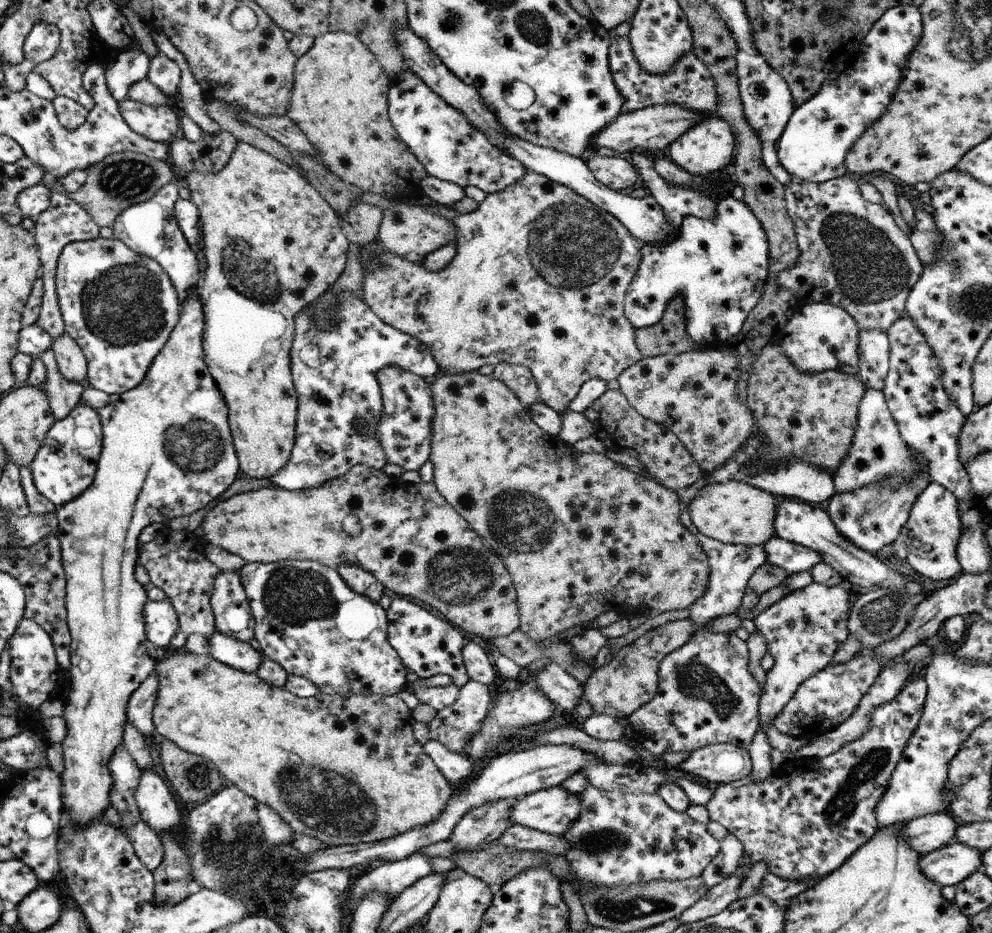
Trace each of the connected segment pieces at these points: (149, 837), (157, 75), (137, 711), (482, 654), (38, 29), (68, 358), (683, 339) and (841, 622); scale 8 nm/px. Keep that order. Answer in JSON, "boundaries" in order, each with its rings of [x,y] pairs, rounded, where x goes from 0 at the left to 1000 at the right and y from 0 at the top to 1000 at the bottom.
{"boundaries":[[[[141,878],[139,883],[135,883],[133,890],[129,892],[137,915],[140,916],[141,922],[155,936],[155,932],[161,928],[166,915],[162,898],[159,894],[155,894],[149,887],[149,883],[145,883],[143,878]]],[[[161,56],[150,63],[149,86],[168,104],[178,103],[180,89],[183,88],[183,74],[177,65]]],[[[155,718],[147,731],[132,745],[131,752],[128,755],[128,774],[136,776],[145,791],[153,789],[156,781],[154,762],[157,742],[159,742],[159,722]]],[[[470,687],[466,692],[466,710],[474,728],[494,735],[501,727],[501,720],[492,696],[477,687]]],[[[44,23],[36,25],[34,32],[30,34],[23,47],[25,64],[37,70],[49,63],[54,58],[56,45],[60,43],[60,39],[61,35],[55,28]]],[[[71,359],[55,362],[51,374],[58,385],[59,399],[68,407],[83,409],[88,405],[88,383],[80,368]]],[[[685,317],[675,322],[665,345],[641,353],[641,371],[648,383],[682,380],[701,375],[693,359],[689,327]]],[[[819,624],[808,632],[790,638],[759,663],[764,677],[774,686],[774,700],[780,707],[779,715],[773,719],[764,752],[764,782],[772,782],[774,797],[778,802],[801,807],[816,796],[811,792],[800,792],[784,785],[780,771],[798,750],[806,733],[838,712],[847,690],[855,684],[855,659],[861,640],[853,626],[836,629]]]]}

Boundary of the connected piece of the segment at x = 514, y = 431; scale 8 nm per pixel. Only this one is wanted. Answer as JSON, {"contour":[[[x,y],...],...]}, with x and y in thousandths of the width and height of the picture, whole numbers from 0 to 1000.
{"contour":[[[482,398],[463,402],[444,399],[433,408],[433,412],[435,429],[438,429],[438,446],[435,446],[432,492],[438,499],[438,521],[452,537],[452,540],[474,562],[474,566],[484,573],[488,585],[499,592],[500,596],[506,600],[506,605],[510,607],[523,647],[524,671],[522,674],[526,675],[534,686],[548,688],[581,671],[593,671],[605,658],[614,654],[620,654],[625,659],[630,656],[639,656],[639,658],[641,656],[647,658],[677,656],[677,654],[695,652],[702,643],[710,639],[714,630],[714,617],[716,617],[714,596],[710,594],[709,587],[706,587],[702,574],[698,574],[691,565],[688,529],[669,523],[667,519],[663,519],[661,514],[647,505],[618,495],[609,486],[580,484],[578,478],[569,474],[564,467],[556,467],[548,463],[542,454],[538,454],[532,437],[526,435],[520,422],[508,409],[496,402],[486,402]]]}

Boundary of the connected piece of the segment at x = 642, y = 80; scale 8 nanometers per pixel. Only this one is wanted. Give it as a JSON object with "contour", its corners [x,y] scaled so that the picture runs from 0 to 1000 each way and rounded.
{"contour":[[[619,31],[614,32],[614,72],[617,78],[617,86],[621,91],[621,96],[627,103],[627,116],[625,122],[641,120],[642,118],[653,116],[659,113],[685,111],[688,116],[704,118],[709,122],[721,122],[724,114],[724,99],[722,90],[714,72],[708,66],[700,56],[690,58],[679,71],[677,77],[669,77],[665,81],[653,79],[641,69],[637,49],[633,38],[621,39]]]}

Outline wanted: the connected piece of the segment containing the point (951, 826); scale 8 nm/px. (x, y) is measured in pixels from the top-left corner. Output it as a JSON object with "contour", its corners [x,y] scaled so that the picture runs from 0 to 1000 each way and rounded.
{"contour":[[[955,869],[918,879],[909,887],[909,898],[927,916],[938,915],[962,902],[967,880]]]}

